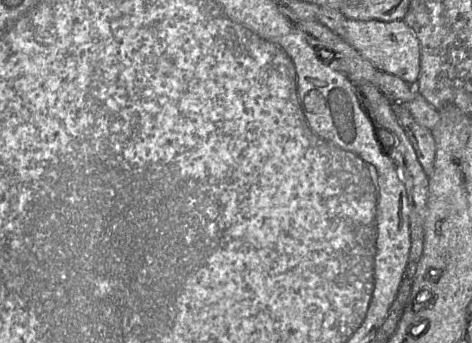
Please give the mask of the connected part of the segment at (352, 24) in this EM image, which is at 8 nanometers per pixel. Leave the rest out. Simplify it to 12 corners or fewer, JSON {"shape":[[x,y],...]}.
{"shape":[[346,18],[342,38],[415,88],[421,46],[404,20]]}

